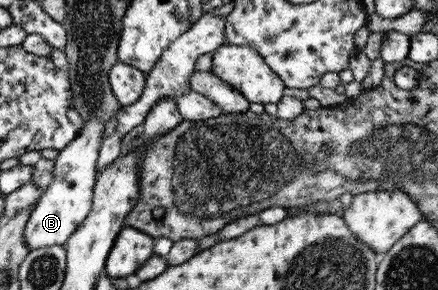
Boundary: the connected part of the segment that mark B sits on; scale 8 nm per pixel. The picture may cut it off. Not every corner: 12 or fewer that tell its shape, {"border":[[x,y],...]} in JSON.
{"border":[[86,121],[58,152],[24,227],[30,249],[64,246],[90,213],[103,144]]}

